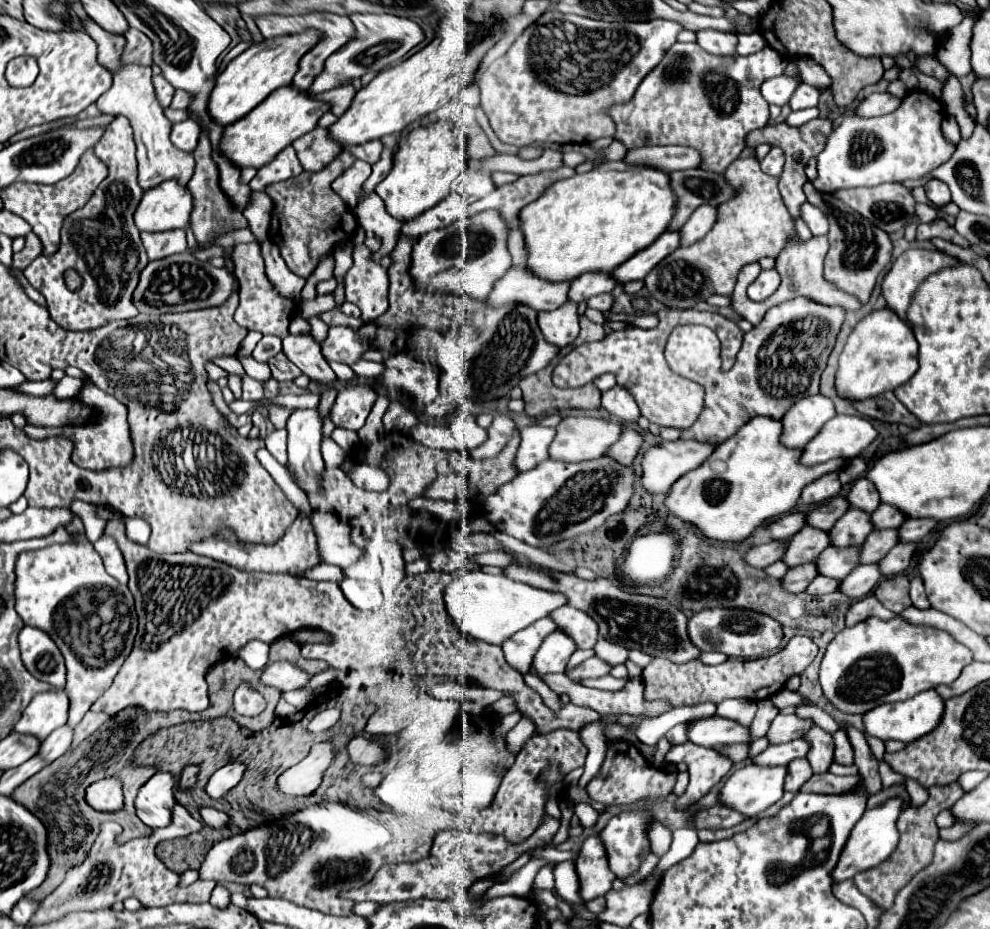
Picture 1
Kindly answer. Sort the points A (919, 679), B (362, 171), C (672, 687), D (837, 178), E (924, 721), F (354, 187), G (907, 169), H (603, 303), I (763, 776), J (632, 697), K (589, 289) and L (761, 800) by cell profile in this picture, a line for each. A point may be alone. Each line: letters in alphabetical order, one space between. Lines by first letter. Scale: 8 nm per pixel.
A
B F
C
D G
E
H
I L
J
K

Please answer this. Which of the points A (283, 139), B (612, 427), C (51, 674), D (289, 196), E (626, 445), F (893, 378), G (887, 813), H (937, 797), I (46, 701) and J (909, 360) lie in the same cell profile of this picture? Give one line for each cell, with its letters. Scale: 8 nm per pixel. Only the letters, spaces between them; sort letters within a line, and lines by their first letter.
A
B
C
D
E
F J
G
H
I

